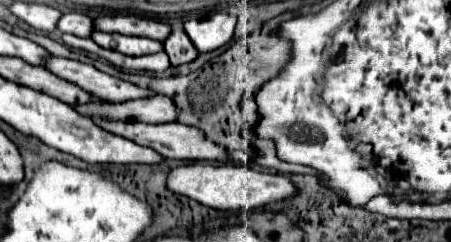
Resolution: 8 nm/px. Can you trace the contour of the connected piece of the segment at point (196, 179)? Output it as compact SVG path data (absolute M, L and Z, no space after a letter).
M180 165L176 169L172 169L166 177L166 187L172 193L178 195L186 195L206 207L214 207L214 209L256 209L262 207L266 203L284 199L294 195L294 185L278 173L260 173L254 169L248 169L246 165Z

